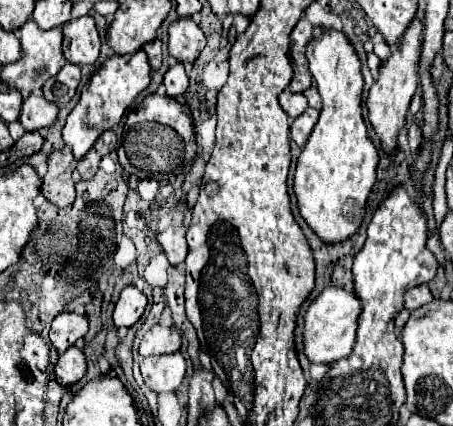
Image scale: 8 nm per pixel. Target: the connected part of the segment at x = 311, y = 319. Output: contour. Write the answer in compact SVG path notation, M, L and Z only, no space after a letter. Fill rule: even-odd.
M330 287L324 289L312 305L306 309L304 315L304 331L302 331L302 341L304 341L304 353L310 359L310 363L334 363L338 359L344 359L352 353L354 339L356 339L356 317L360 315L360 301L354 295L354 291Z

